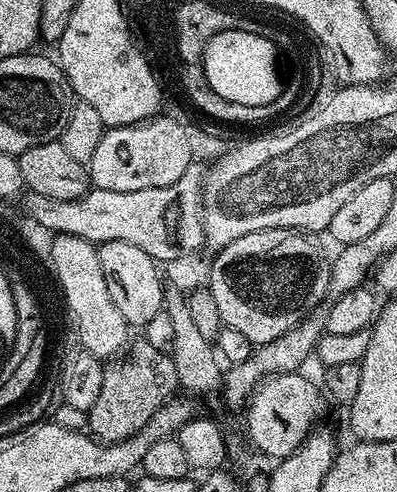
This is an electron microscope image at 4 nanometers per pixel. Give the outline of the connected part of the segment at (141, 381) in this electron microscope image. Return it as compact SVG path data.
M149 343L132 349L121 359L115 360L111 364L114 366L106 369L100 395L96 395L96 403L92 403L88 411L89 432L103 443L123 441L139 433L150 422L152 415L156 415L158 408L175 396L174 389L179 388L176 363L169 352Z

